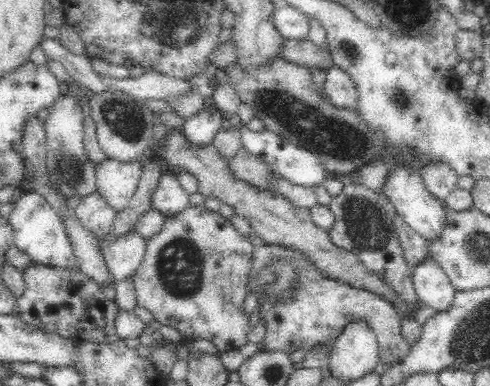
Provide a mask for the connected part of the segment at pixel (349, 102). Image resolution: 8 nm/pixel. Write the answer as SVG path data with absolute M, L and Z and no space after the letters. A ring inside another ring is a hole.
M335 65L327 68L327 79L321 89L334 107L351 109L358 107L358 90L353 78Z

